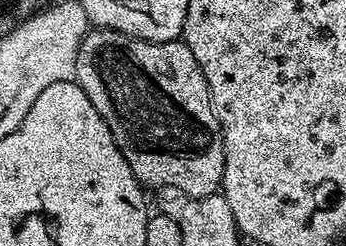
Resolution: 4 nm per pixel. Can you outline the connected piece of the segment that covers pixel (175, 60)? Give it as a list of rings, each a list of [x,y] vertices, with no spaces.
[[[89,30],[78,49],[74,79],[86,97],[90,97],[94,109],[102,113],[106,125],[110,125],[110,133],[118,149],[122,149],[122,157],[126,157],[141,185],[148,189],[182,189],[182,193],[190,197],[215,195],[221,190],[224,134],[220,132],[220,122],[212,108],[206,77],[198,61],[194,61],[194,53],[190,53],[183,41],[151,43],[117,31]]]

